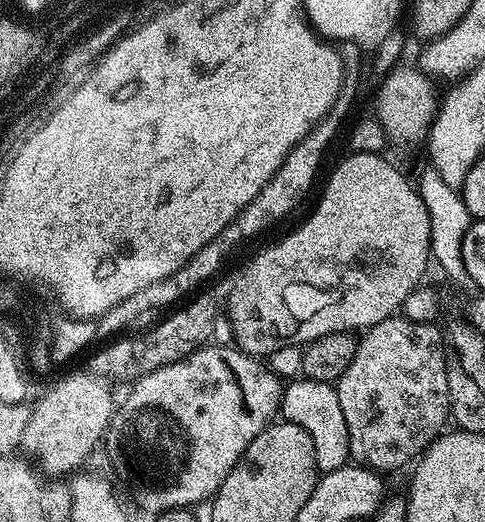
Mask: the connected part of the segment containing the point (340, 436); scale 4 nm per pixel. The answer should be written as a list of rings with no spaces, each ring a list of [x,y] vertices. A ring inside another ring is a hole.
[[[295,378],[283,389],[281,412],[290,423],[301,425],[313,438],[315,457],[320,473],[332,472],[344,467],[351,456],[349,430],[345,414],[341,410],[339,389],[326,380],[308,380]],[[291,384],[291,385],[290,385]]]

